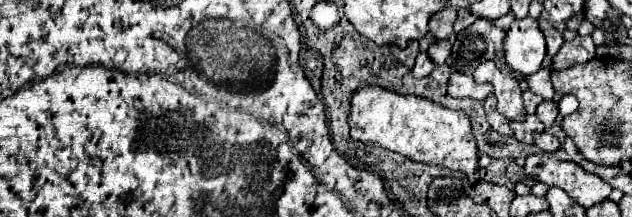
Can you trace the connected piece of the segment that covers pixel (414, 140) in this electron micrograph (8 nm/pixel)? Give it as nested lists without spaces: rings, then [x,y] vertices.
[[[366,86],[352,96],[348,122],[354,140],[398,152],[412,162],[440,164],[448,170],[458,170],[468,178],[478,170],[478,148],[468,116],[458,110],[448,110],[432,100],[402,96],[380,86]]]

